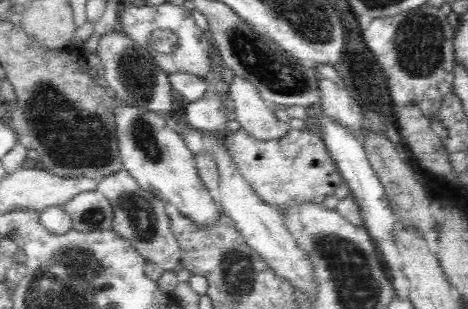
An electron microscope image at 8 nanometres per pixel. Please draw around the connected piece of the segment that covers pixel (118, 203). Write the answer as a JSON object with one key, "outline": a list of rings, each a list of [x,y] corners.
{"outline":[[[124,168],[98,182],[96,189],[112,205],[114,215],[113,231],[135,245],[146,260],[155,262],[162,271],[177,271],[181,266],[181,249],[170,230],[170,221],[164,208],[164,201],[144,190]]]}

